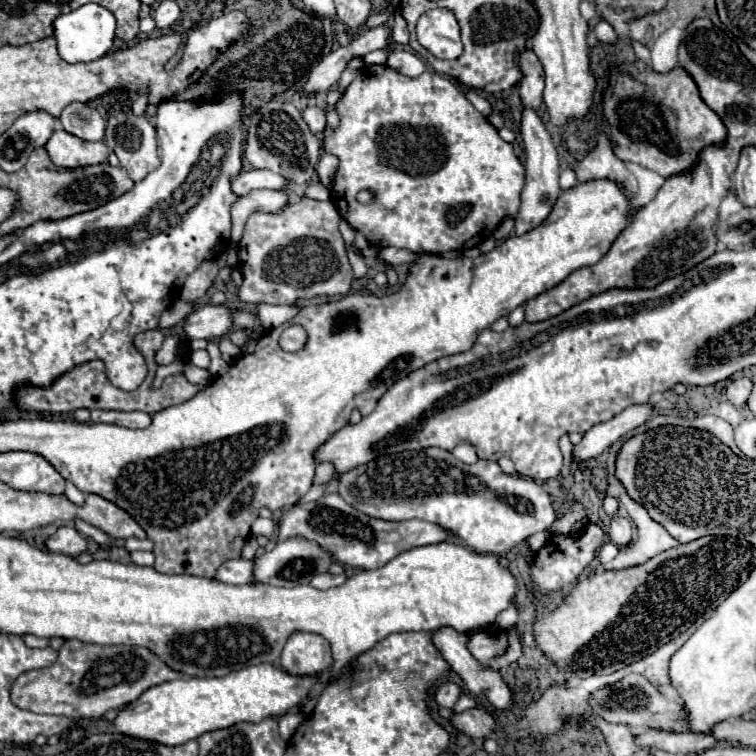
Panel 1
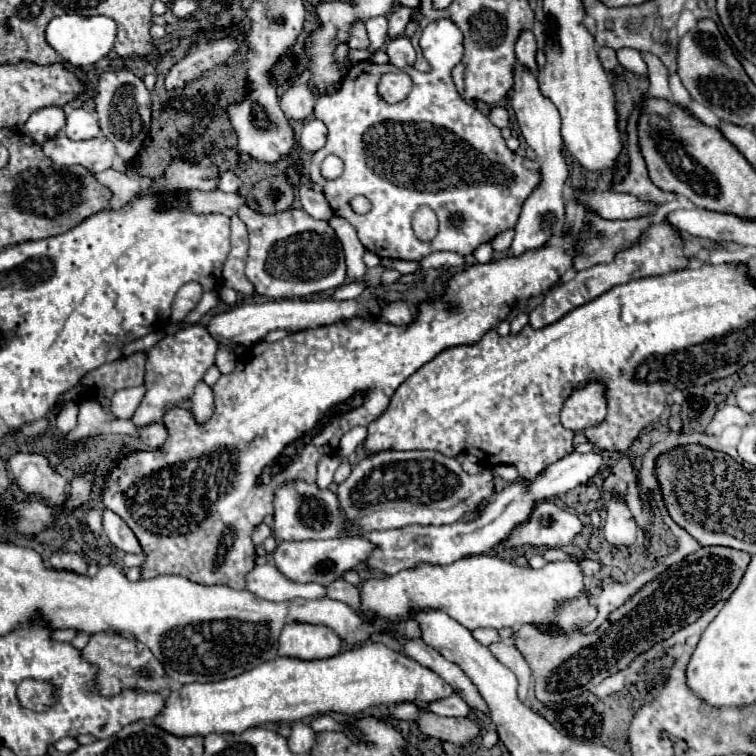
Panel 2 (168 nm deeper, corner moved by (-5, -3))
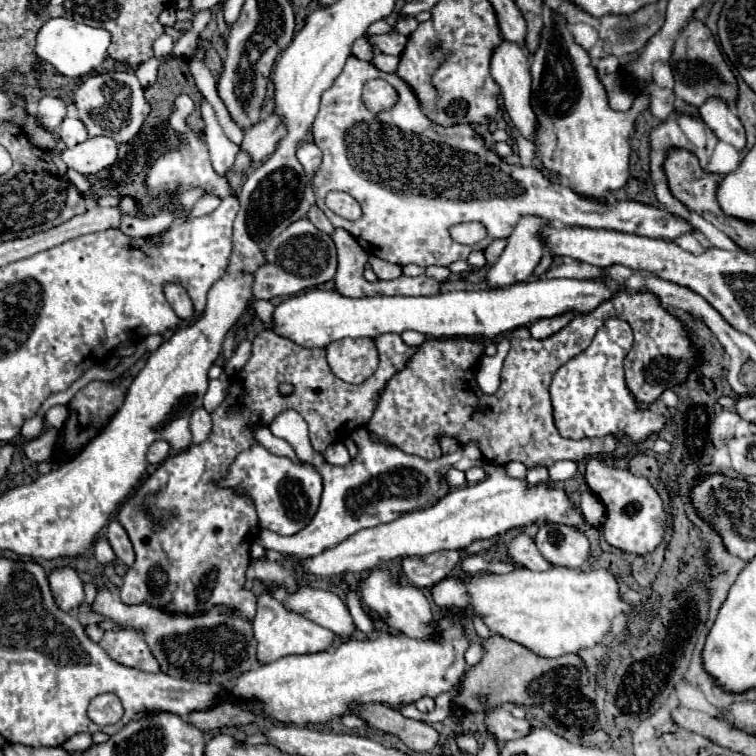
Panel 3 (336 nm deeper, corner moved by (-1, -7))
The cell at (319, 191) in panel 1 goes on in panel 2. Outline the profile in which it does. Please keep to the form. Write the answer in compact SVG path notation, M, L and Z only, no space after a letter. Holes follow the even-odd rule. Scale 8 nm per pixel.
M220 171L220 179L218 179L218 189L226 191L226 193L234 193L240 189L240 179L232 173L232 171Z

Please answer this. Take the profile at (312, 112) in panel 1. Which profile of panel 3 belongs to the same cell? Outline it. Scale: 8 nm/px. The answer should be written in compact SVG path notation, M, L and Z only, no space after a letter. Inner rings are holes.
M302 141L296 149L296 157L302 163L304 171L308 175L314 175L314 171L318 169L318 165L322 161L322 151L318 149L318 145L314 145L314 141Z

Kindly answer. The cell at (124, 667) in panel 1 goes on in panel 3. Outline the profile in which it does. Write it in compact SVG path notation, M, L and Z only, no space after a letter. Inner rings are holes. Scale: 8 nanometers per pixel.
M132 629L106 631L98 645L120 665L126 665L132 669L142 669L144 673L158 673L160 671L148 645Z

